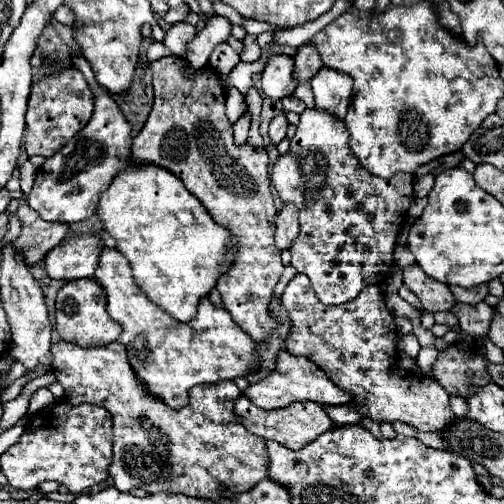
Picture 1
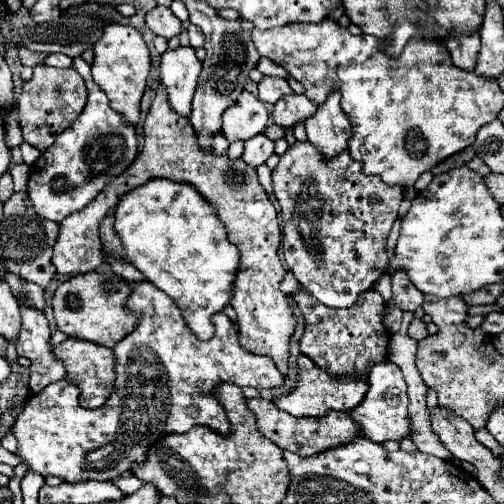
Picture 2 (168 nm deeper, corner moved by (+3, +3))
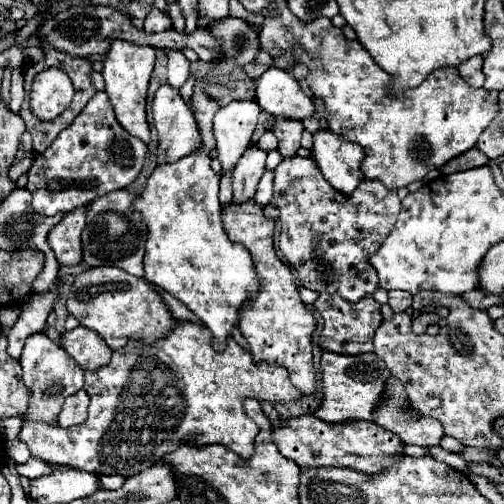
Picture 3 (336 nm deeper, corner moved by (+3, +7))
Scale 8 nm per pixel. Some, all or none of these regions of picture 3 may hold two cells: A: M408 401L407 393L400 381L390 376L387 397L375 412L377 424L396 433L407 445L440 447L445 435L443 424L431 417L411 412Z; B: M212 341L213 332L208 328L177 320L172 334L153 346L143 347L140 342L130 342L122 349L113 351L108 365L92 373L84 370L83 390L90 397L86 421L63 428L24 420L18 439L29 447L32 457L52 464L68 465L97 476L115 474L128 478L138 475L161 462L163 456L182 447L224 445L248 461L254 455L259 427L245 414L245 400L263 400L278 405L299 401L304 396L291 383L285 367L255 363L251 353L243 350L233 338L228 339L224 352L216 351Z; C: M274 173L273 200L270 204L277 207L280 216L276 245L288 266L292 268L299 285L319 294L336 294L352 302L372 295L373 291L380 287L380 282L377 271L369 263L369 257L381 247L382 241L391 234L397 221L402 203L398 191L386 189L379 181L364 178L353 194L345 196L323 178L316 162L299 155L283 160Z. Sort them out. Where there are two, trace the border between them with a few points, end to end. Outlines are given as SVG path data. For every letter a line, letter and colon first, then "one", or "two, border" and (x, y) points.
A: one
B: one
C: one

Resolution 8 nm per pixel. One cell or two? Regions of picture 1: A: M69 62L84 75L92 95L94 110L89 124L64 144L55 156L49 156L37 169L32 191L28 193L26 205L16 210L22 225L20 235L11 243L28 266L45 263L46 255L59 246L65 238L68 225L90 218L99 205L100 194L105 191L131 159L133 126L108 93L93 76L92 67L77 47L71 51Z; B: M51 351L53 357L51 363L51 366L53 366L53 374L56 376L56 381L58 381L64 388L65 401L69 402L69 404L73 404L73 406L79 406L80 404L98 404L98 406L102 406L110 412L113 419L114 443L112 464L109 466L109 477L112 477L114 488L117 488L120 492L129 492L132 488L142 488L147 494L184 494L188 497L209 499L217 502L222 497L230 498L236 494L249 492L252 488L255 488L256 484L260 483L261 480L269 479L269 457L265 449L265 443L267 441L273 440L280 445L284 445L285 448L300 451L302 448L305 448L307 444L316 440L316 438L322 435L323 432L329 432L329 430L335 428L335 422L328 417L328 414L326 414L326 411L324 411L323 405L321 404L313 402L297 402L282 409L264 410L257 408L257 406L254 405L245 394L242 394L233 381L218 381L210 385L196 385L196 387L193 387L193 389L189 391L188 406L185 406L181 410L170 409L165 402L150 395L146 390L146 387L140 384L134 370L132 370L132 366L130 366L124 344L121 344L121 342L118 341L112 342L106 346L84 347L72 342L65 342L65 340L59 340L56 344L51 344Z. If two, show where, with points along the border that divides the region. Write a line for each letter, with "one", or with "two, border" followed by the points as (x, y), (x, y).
A: two, border (26, 205), (29, 205), (45, 221), (58, 221), (68, 224)
B: two, border (241, 393), (233, 404), (235, 414), (251, 433), (260, 435), (267, 440)

